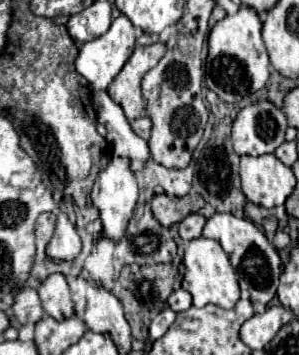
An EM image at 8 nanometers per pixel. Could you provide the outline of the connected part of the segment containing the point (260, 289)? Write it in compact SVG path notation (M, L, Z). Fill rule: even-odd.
M215 213L207 219L207 225L203 227L203 237L215 239L223 247L233 269L237 271L239 287L249 293L251 301L267 305L275 297L281 275L281 259L277 249L263 235L263 231L257 229L249 219L235 217L231 213Z

